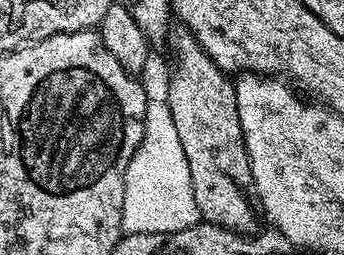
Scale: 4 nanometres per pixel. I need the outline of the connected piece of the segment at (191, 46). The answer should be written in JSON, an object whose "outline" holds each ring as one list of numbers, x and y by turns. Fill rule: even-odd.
{"outline":[[174,26,170,29,168,45,174,51,174,69,170,72,170,81,166,84,164,99,172,110,172,122,176,122,176,135,180,137,180,146,188,158,188,174,192,174,192,194,196,194,198,215,207,224,215,224,248,236,259,231,260,205,256,199,252,166,246,149,244,130,240,126,240,110,236,106,234,80,212,62,212,58,196,42,188,29]]}

